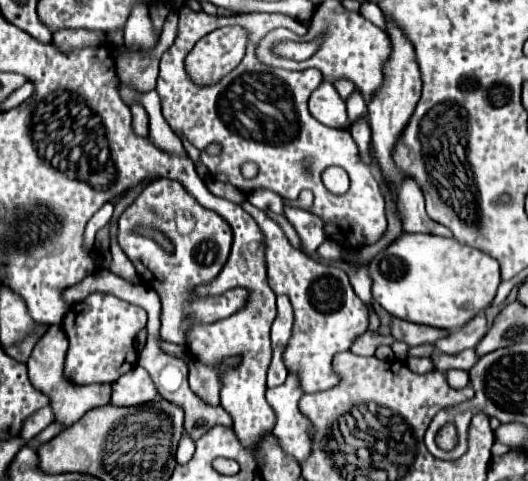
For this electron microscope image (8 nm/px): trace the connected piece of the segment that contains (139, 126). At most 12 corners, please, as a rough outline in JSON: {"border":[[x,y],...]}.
{"border":[[132,105],[134,133],[148,135],[148,115],[142,105]]}

